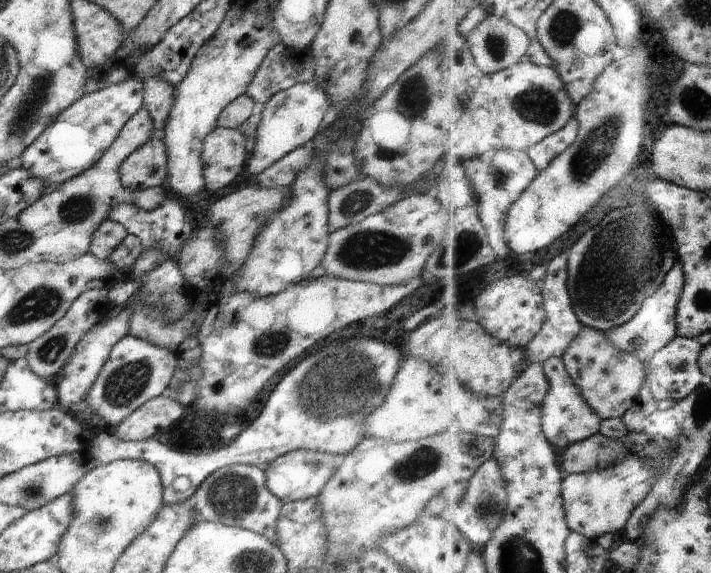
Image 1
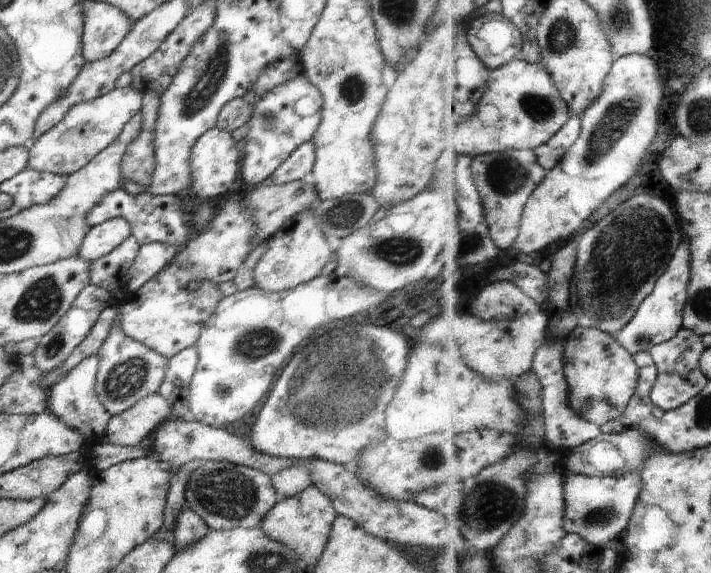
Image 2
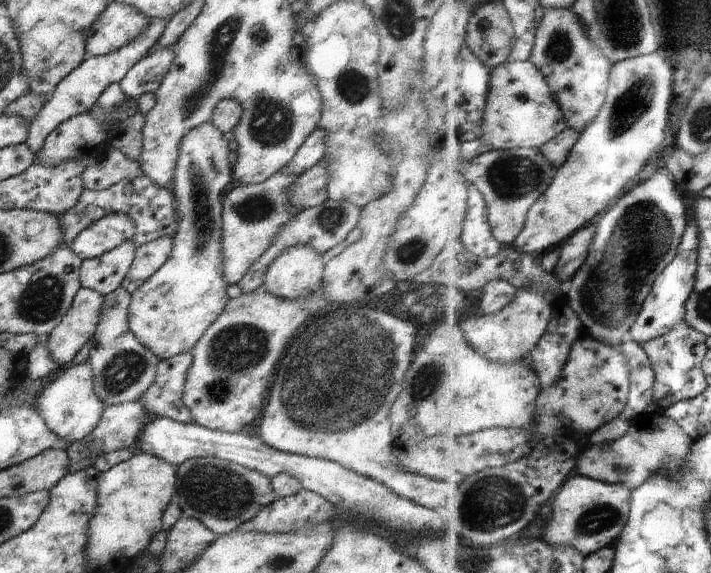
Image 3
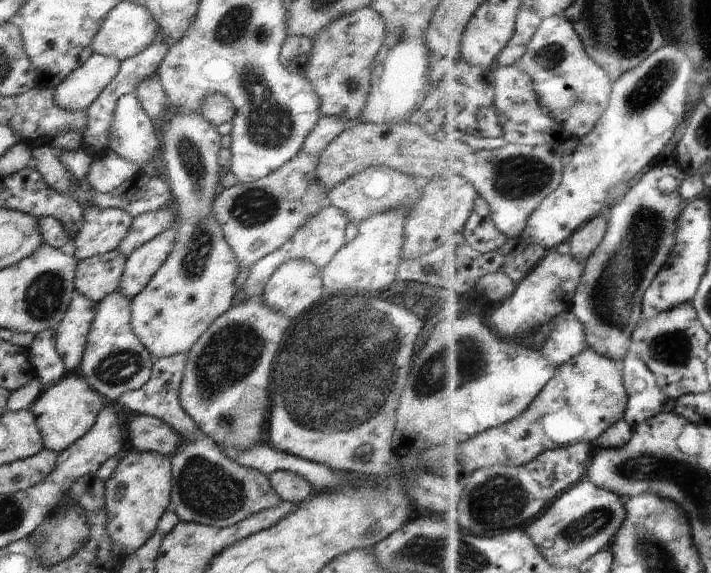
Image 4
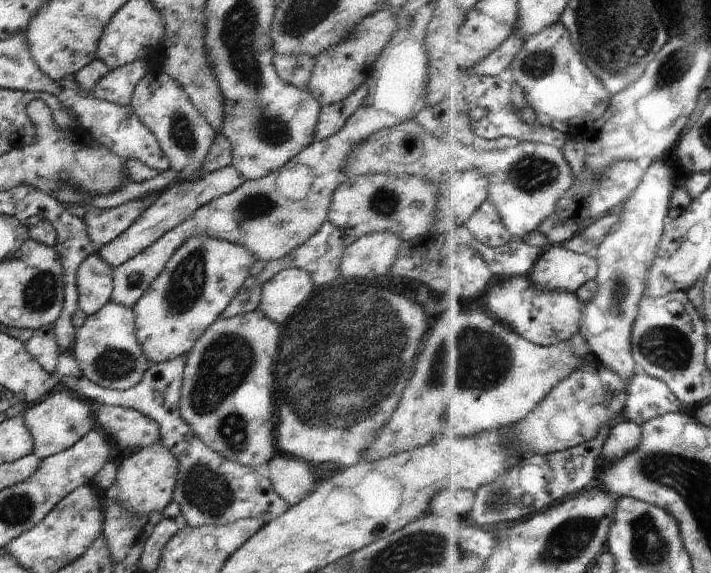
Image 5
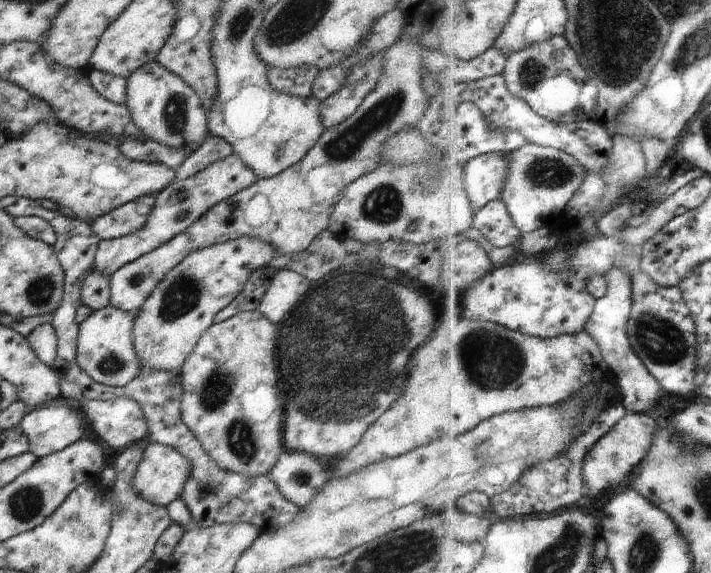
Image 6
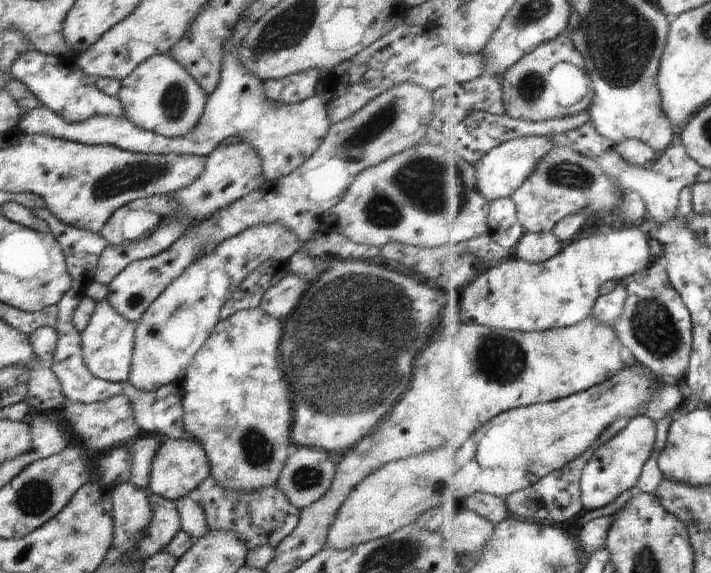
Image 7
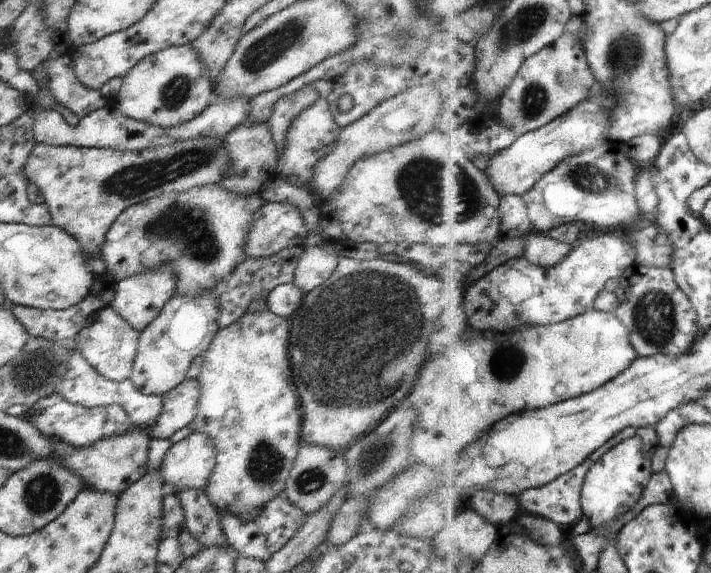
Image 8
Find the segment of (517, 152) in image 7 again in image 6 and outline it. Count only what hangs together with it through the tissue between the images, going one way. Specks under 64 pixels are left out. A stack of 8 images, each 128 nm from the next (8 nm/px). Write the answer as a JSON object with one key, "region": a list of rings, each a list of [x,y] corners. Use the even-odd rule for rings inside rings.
{"region":[[[489,152],[463,164],[465,192],[478,210],[500,200],[509,174],[509,152]]]}

